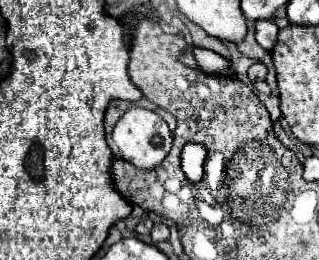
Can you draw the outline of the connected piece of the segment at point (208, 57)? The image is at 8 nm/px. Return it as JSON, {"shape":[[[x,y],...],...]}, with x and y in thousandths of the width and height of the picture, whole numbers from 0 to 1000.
{"shape":[[[608,185],[608,215],[614,215],[621,246],[633,254],[633,269],[639,269],[639,277],[652,277],[652,285],[665,285],[665,277],[690,277],[690,269],[702,269],[702,262],[715,262],[715,254],[721,254],[721,238],[715,238],[708,223],[683,215],[683,208],[658,200],[658,192]]]}

